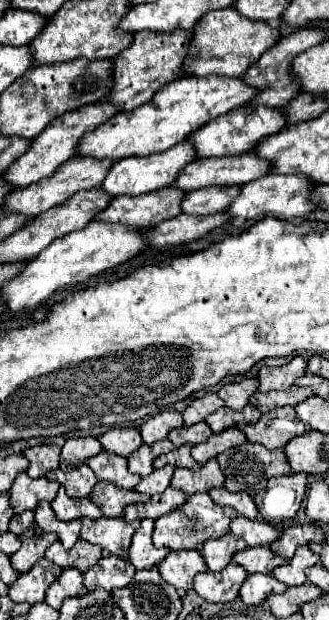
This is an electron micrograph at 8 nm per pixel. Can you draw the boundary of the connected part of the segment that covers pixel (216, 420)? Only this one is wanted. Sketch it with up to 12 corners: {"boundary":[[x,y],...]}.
{"boundary":[[229,408],[209,414],[205,422],[215,434],[235,426],[235,412]]}

